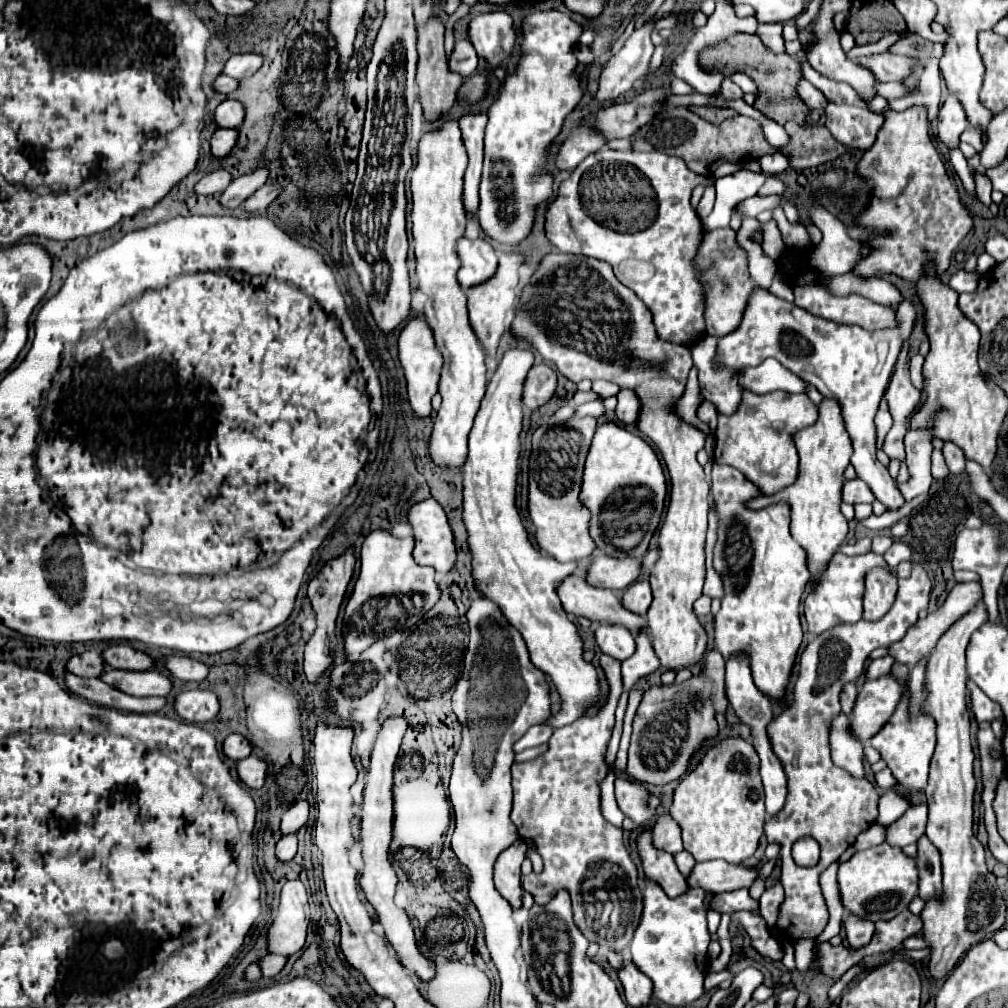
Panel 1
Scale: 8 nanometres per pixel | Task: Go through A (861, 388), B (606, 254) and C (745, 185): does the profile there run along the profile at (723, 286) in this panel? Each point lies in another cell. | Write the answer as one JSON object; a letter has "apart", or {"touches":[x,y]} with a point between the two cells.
{"A":{"touches":[742,314]},"B":{"touches":[700,281]},"C":{"touches":[716,229]}}

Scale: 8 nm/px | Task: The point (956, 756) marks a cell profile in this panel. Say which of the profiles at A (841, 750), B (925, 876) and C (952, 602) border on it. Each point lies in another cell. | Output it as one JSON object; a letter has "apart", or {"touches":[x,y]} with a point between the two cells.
{"A":"apart","B":{"touches":[940,866]},"C":{"touches":[953,624]}}

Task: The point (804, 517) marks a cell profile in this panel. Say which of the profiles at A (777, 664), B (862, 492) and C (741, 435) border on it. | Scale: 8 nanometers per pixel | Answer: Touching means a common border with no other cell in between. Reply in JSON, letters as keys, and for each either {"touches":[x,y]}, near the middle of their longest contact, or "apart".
{"A":{"touches":[789,527]},"B":{"touches":[841,491]},"C":{"touches":[796,452]}}

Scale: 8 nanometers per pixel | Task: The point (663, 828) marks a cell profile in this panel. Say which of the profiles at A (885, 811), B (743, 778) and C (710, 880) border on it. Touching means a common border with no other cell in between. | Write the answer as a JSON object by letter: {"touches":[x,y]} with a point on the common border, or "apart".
{"A":"apart","B":{"touches":[679,827]},"C":"apart"}

